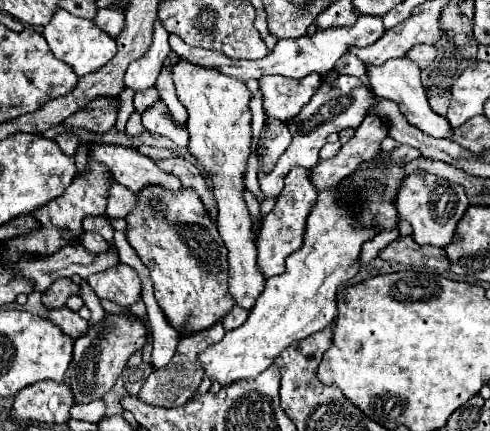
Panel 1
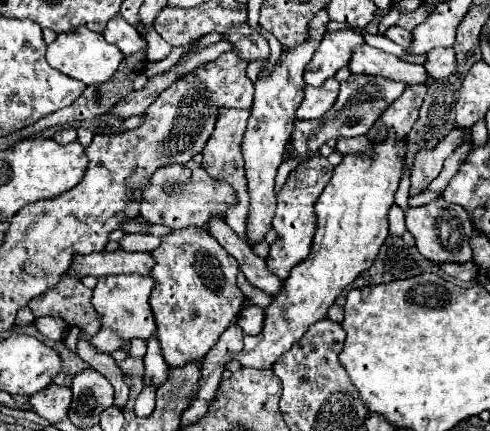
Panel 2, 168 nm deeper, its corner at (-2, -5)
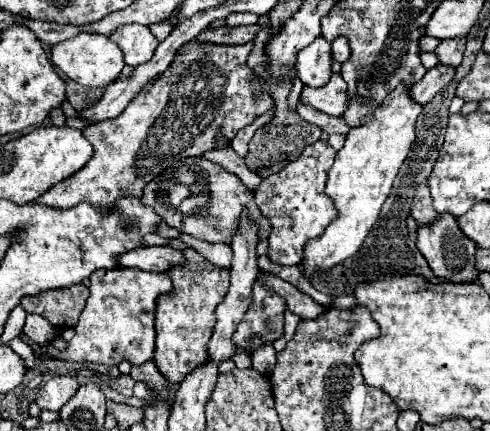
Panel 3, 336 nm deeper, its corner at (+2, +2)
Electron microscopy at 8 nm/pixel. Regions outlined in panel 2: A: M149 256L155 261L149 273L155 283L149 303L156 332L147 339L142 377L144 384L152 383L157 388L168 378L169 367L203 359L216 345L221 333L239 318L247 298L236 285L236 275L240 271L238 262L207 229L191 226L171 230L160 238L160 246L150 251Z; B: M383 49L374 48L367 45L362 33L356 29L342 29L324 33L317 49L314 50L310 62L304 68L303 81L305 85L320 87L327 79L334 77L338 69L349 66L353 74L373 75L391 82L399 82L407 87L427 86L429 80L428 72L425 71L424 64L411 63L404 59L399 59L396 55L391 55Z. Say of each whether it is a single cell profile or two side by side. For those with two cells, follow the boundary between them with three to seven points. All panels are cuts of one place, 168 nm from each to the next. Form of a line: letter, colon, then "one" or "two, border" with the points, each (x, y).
A: two, border (154, 336), (157, 338), (161, 348), (162, 358), (169, 366)
B: two, border (366, 44), (359, 46), (353, 52), (348, 61), (349, 65)

